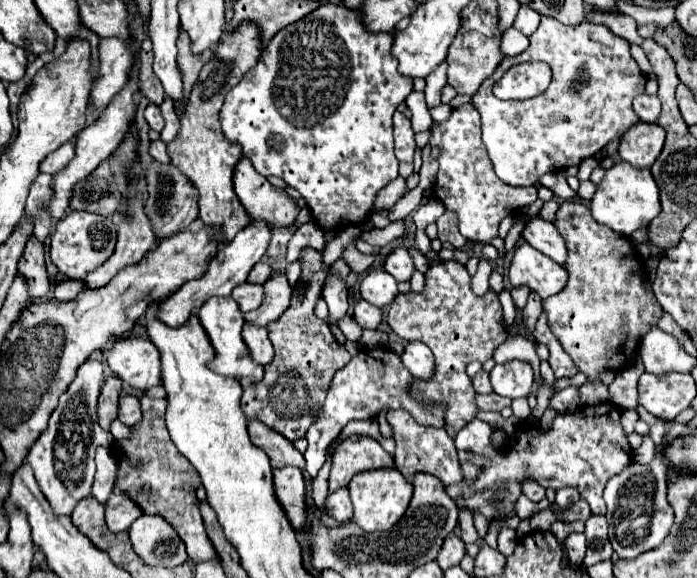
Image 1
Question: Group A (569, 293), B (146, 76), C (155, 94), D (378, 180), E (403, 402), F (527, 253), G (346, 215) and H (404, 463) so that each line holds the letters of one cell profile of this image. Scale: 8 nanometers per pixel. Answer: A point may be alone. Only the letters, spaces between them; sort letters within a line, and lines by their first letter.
A
B C
D G
E
F
H

